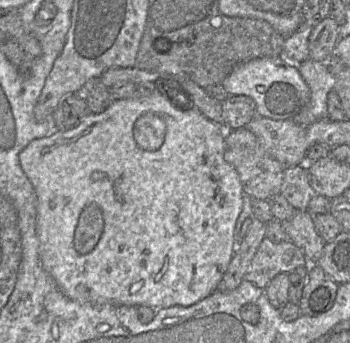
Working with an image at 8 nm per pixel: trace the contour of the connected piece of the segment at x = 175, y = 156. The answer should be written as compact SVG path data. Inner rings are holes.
M152 91L148 96L141 98L125 98L113 100L106 110L100 113L89 113L81 123L73 129L66 131L57 131L50 137L42 137L33 139L19 154L19 162L24 173L31 182L37 197L37 219L36 229L39 238L39 253L44 269L53 277L59 289L70 299L91 304L113 303L116 305L125 306L149 306L155 309L162 309L174 305L190 306L193 305L207 296L214 293L224 273L232 259L236 249L236 241L234 238L234 230L237 218L243 208L243 185L240 180L239 174L235 167L224 159L224 141L226 129L223 125L211 121L203 115L196 107L189 105L186 109L179 108L174 105L170 99L164 96L159 91Z

